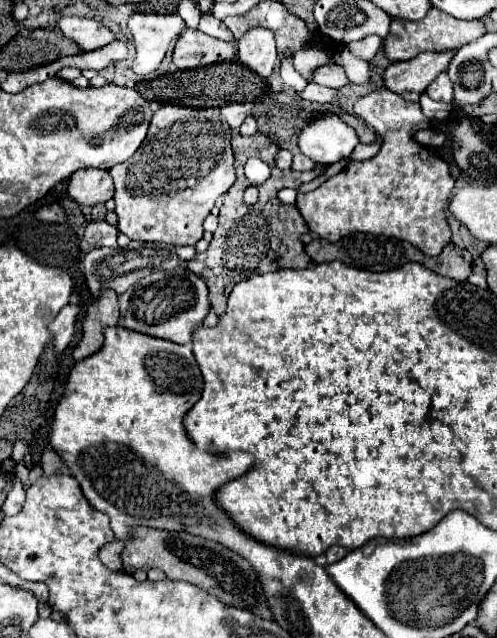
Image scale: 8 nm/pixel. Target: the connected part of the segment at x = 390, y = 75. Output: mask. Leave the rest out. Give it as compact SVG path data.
M426 51L412 61L392 63L384 71L384 87L408 101L418 101L418 97L426 91L426 85L430 85L434 77L446 71L452 55L454 53L448 51Z

